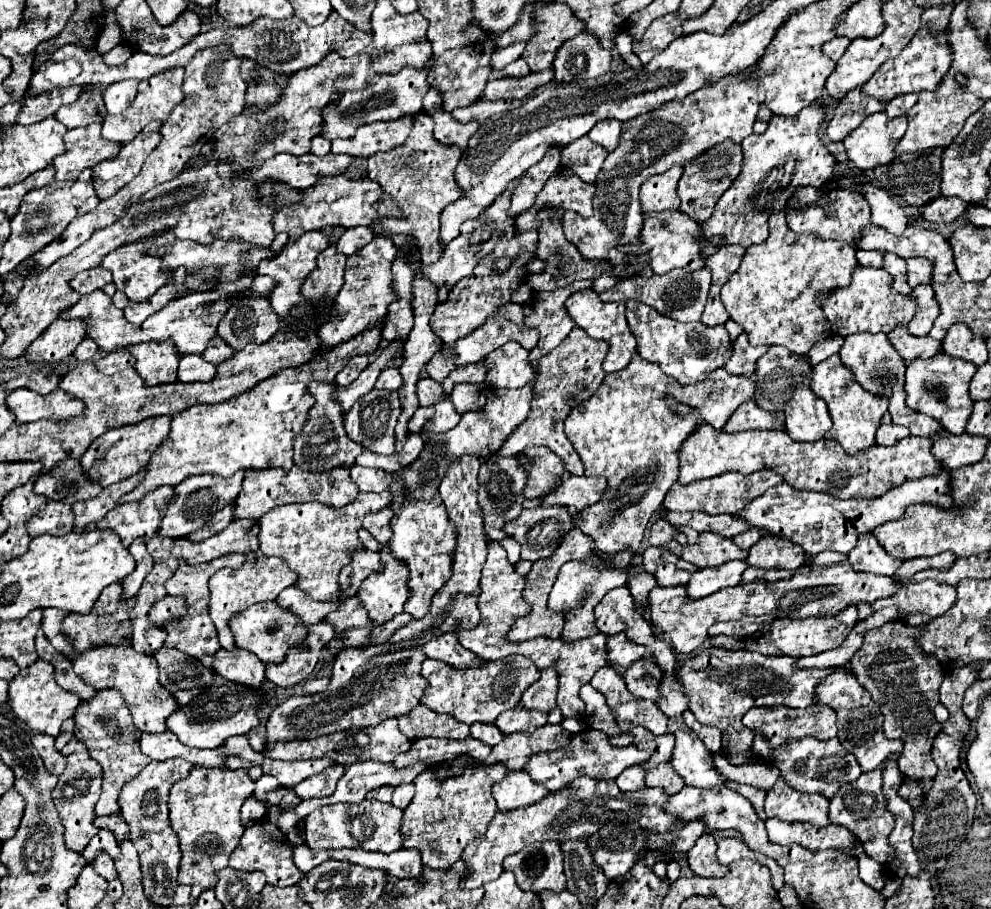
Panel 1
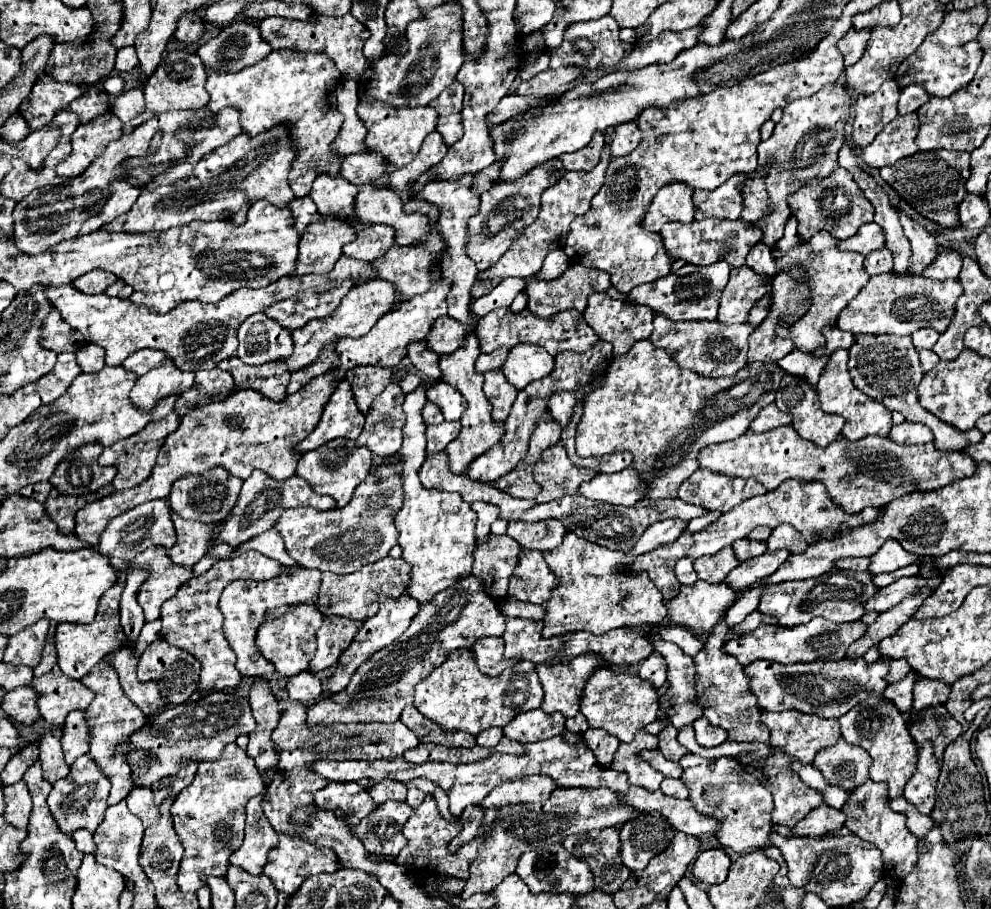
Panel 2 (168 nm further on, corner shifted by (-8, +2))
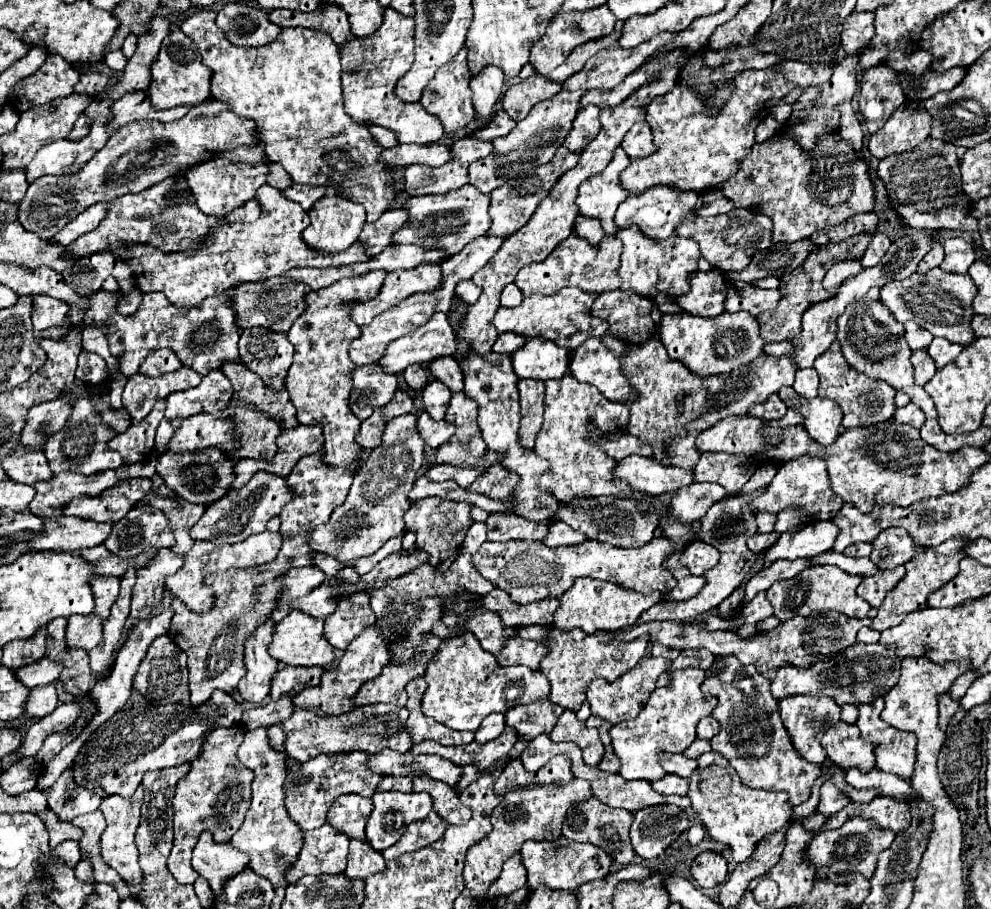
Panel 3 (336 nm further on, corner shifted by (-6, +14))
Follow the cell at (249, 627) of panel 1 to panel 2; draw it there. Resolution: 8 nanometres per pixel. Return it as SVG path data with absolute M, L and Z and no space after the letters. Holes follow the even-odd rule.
M309 605L293 607L291 613L277 617L277 619L269 619L259 627L257 647L263 653L263 657L275 665L275 669L281 675L291 677L291 675L309 671L311 669L311 657L315 655L315 649L317 649L315 633L317 633L321 623L323 623L323 615L315 607L309 607Z

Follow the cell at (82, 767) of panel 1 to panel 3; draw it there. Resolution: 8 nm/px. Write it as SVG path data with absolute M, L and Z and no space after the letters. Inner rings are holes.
M71 767L63 771L63 775L43 793L49 799L49 807L61 821L73 821L79 815L97 811L99 801L105 797L105 791L101 787L87 789L83 785L77 785Z

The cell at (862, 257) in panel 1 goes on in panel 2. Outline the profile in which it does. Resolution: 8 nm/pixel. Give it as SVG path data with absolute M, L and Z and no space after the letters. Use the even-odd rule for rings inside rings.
M879 249L879 251L871 251L869 255L865 255L865 269L869 275L879 275L879 273L887 273L893 269L893 257L891 251Z

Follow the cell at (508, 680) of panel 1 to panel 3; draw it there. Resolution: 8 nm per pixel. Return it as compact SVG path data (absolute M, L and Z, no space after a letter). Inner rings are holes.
M473 633L445 639L441 653L437 653L437 661L429 665L423 679L427 681L421 701L423 713L457 731L477 731L489 713L507 713L515 705L549 697L549 681L541 671L527 669L525 665L497 665L495 655L483 651Z

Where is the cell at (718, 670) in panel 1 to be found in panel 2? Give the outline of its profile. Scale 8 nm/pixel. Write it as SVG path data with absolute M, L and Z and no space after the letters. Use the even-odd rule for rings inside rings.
M863 657L857 659L841 659L841 661L815 661L815 663L795 663L783 665L775 661L755 661L745 667L745 673L751 679L751 691L759 699L759 707L767 711L785 711L797 709L801 713L813 713L819 717L841 717L855 701L865 697L867 693L883 695L887 689L887 673L889 661L879 659L875 663L867 663Z

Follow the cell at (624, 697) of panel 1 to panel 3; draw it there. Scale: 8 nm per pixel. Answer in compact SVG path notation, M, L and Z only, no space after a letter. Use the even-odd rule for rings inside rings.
M645 657L639 665L635 665L629 673L625 673L623 677L619 677L617 681L609 683L601 677L593 679L589 689L587 689L587 703L591 705L591 715L597 715L613 725L629 721L633 717L637 717L637 713L645 707L645 701L649 699L649 695L655 689L655 681L657 677L669 669L669 661L665 659L653 659L653 657Z

